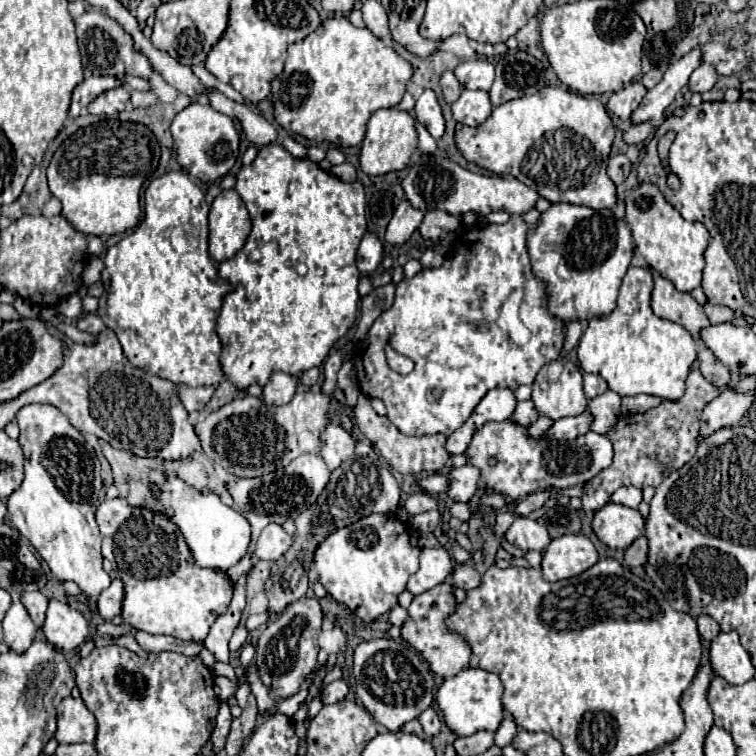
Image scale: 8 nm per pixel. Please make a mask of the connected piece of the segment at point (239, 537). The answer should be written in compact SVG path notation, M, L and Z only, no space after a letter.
M171 477L165 481L165 485L155 487L159 493L159 499L163 505L173 509L171 521L175 521L195 557L195 563L199 567L211 567L219 571L227 571L235 563L243 559L247 553L247 547L251 543L251 525L247 525L247 519L235 509L221 503L221 499L215 493L201 493L193 487L189 487L179 477Z

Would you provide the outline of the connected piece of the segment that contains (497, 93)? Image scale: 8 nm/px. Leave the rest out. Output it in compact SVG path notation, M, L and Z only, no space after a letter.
M527 51L507 53L499 57L495 73L497 75L495 75L493 87L489 89L493 107L523 95L533 95L541 89L543 65Z

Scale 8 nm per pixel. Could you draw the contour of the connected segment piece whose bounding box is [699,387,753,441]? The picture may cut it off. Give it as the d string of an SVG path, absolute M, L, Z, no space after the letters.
M727 387L717 399L705 405L701 415L701 427L699 427L699 441L705 441L711 437L717 429L733 427L741 421L745 411L753 403L753 391L739 395L731 387Z

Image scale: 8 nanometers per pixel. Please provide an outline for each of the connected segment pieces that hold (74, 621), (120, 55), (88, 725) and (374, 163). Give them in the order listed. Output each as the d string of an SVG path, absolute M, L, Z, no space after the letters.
M49 601L43 633L57 651L73 651L91 637L87 619L73 607L61 601Z
M85 11L85 15L75 19L75 25L83 67L89 69L93 75L109 75L109 77L133 75L141 79L151 79L151 75L155 75L151 61L141 51L135 51L133 37L115 19L101 15L97 11Z
M67 697L57 705L57 733L61 745L95 743L97 721L81 699Z
M379 109L367 121L367 133L361 143L361 155L359 155L361 171L371 177L385 175L391 171L401 171L409 163L415 149L417 149L415 119L399 109Z

